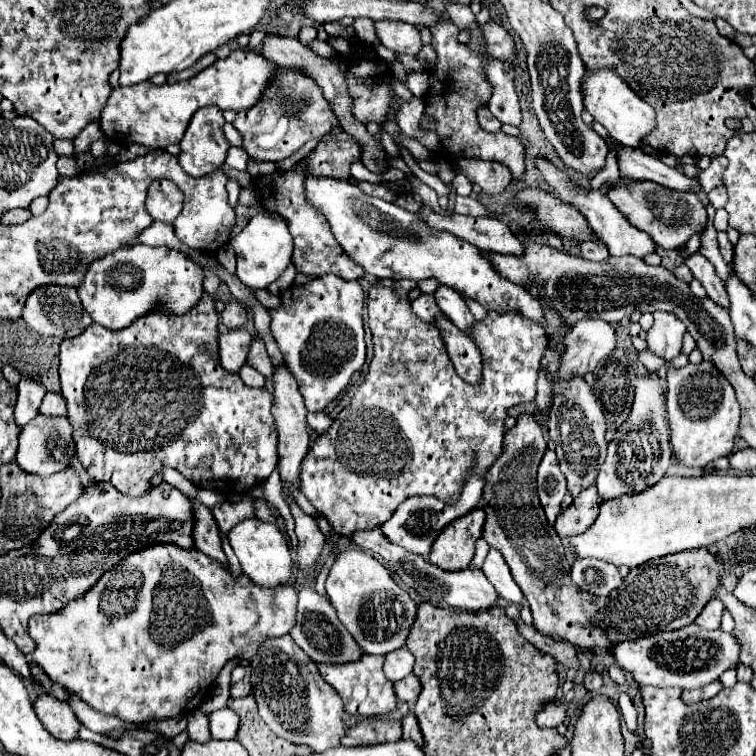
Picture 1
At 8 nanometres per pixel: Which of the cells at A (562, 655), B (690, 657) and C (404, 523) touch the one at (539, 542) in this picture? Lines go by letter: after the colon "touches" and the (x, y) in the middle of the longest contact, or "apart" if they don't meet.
A: touches (560, 639)
B: touches (636, 637)
C: touches (482, 491)

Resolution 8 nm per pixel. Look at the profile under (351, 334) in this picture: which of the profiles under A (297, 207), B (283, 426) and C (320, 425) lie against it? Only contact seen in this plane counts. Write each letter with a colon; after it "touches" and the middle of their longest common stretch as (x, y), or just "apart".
A: touches (338, 276)
B: touches (297, 386)
C: touches (315, 412)

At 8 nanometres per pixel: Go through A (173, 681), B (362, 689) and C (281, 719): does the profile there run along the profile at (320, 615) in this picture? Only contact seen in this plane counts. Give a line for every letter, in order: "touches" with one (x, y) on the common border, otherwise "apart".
A: touches (296, 610)
B: touches (341, 663)
C: touches (302, 649)

